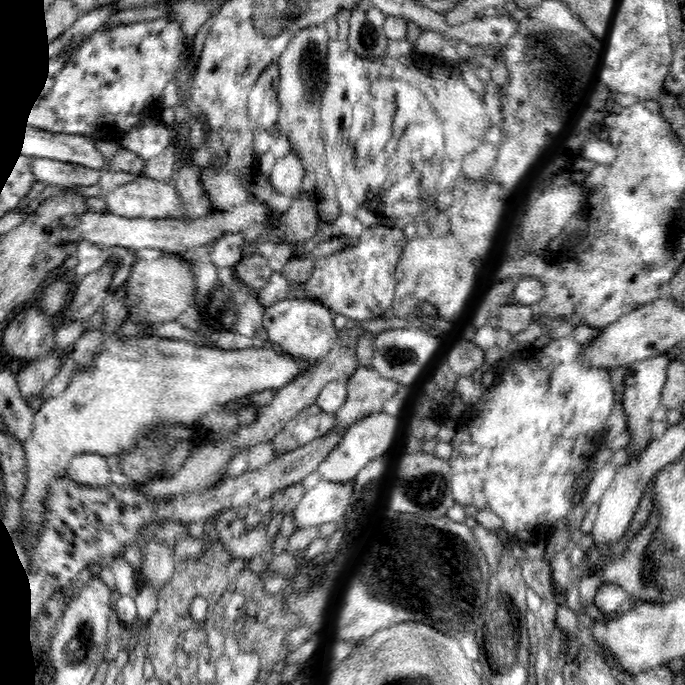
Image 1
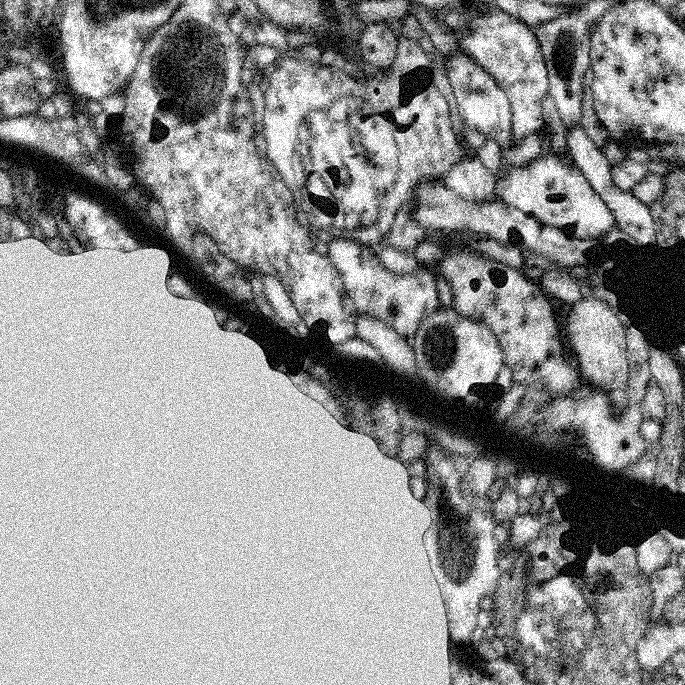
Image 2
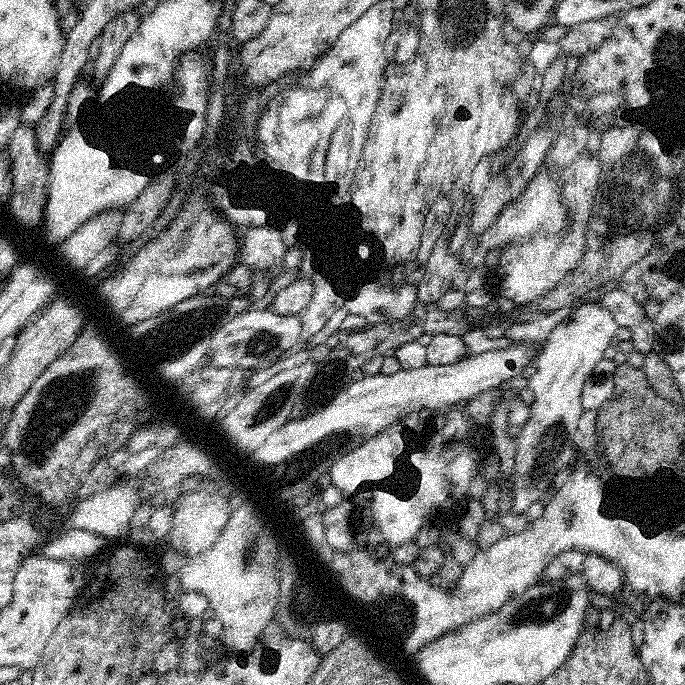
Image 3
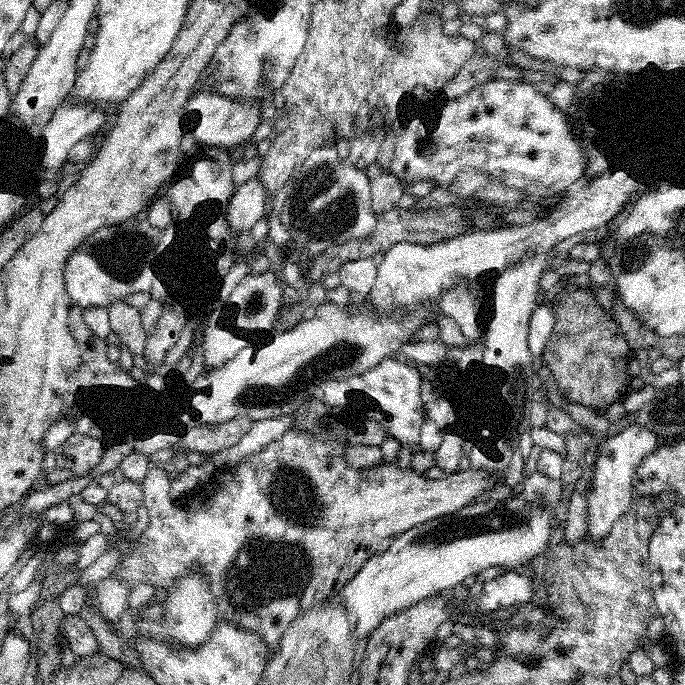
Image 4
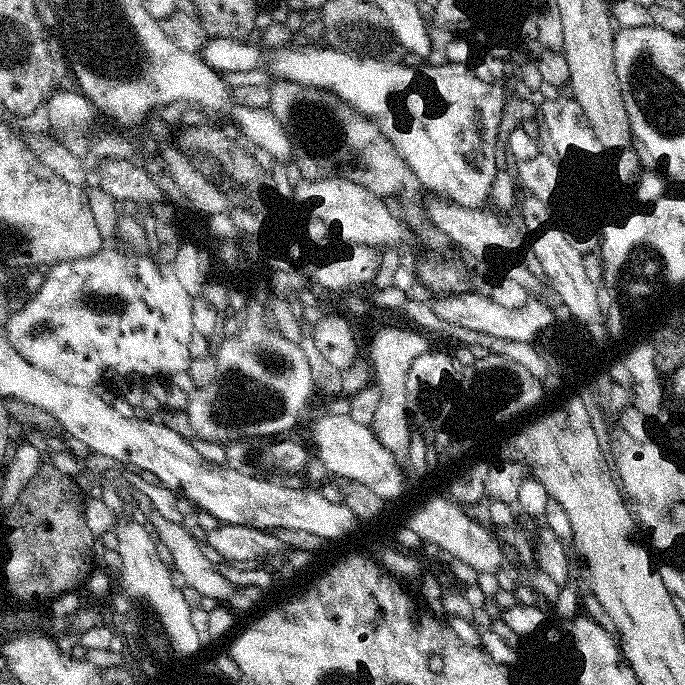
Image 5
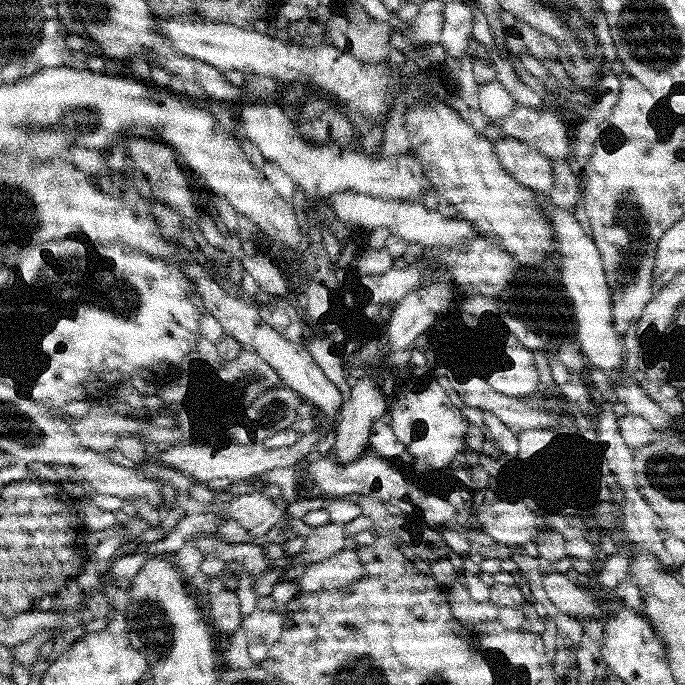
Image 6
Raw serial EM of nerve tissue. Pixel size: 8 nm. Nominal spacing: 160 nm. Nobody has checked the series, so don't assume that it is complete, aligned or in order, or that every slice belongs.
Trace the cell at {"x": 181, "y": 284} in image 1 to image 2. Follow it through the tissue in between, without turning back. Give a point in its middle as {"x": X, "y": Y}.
{"x": 599, "y": 339}

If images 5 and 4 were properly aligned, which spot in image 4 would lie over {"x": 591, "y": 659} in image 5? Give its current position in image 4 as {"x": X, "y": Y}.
{"x": 36, "y": 519}

